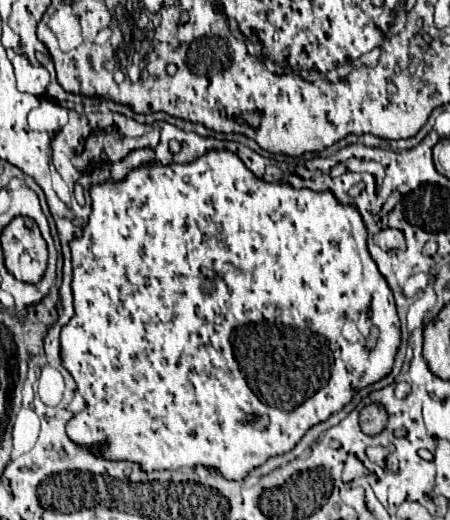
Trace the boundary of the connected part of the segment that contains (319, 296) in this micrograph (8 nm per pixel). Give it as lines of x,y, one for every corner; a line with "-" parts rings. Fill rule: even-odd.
209,150
205,152
203,156
195,158
193,162
189,164
159,164
159,162
149,162
149,164
143,164
139,168
133,168
123,180
119,182
113,182
113,180
107,180
107,182
101,182
101,184
95,184
89,188
89,194
91,194
91,216
89,216
89,222
85,224
83,228
83,236
81,238
73,238
71,240
71,256
73,256
73,282
71,282
71,290
73,290
73,306
75,306
75,316
61,328
61,364
69,370
69,374
73,376
73,380
77,382
77,392
85,398
85,404
87,408
79,414
75,414
75,418
71,418
65,426
67,430
67,436
77,444
77,446
83,446
83,448
91,448
91,446
97,446
97,454
103,456
105,460
127,460
127,462
135,462
139,464
139,468
143,472
153,472
153,470
179,470
179,468
193,468
193,466
207,466
207,468
213,468
217,470
223,478
227,480
243,480
253,468
261,466
263,462
267,462
269,458
273,456
279,456
279,454
285,454
289,450
295,448
295,444
305,436
305,432
309,428
313,428
315,424
319,422
325,422
333,412
341,410
345,404
351,402
351,398
355,396
357,390
369,386
369,384
375,384
379,382
381,378
385,378
391,368
393,368
393,360
395,360
395,354
399,348
399,317
397,310
395,310
395,300
393,300
393,292
385,280
385,276
381,276
379,268
375,266
369,250
367,250
367,228
363,224
363,218
359,214
359,210
351,204
341,204
335,194
331,190
323,190
323,192
313,192
309,188
293,188
291,184
287,182
265,182
257,176
253,176
253,172
239,160
237,154
229,152
229,150
-
203,280
213,280
215,282
215,290
211,294
205,294
203,292
-
347,320
353,320
361,332
361,338
357,342
349,342
343,338
341,330
343,330
343,324

